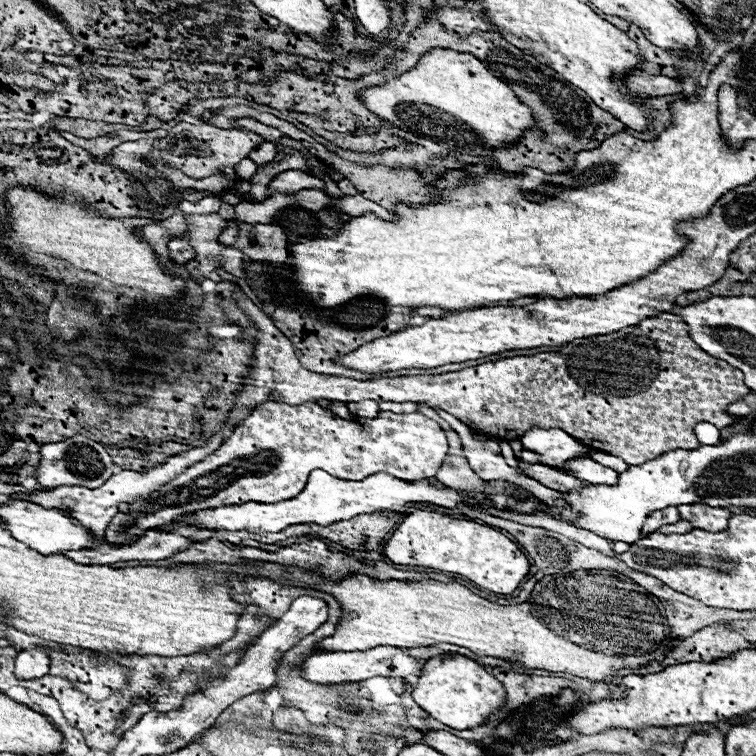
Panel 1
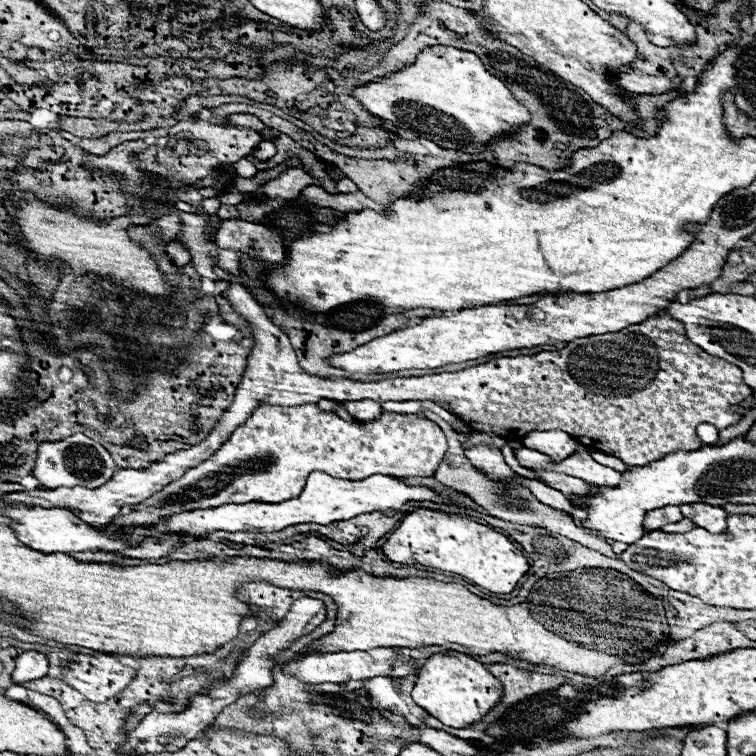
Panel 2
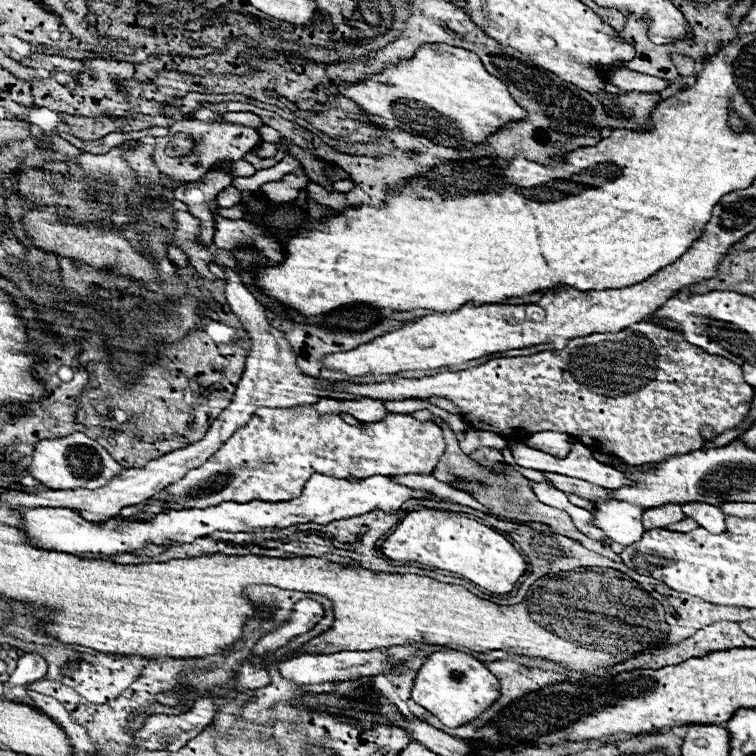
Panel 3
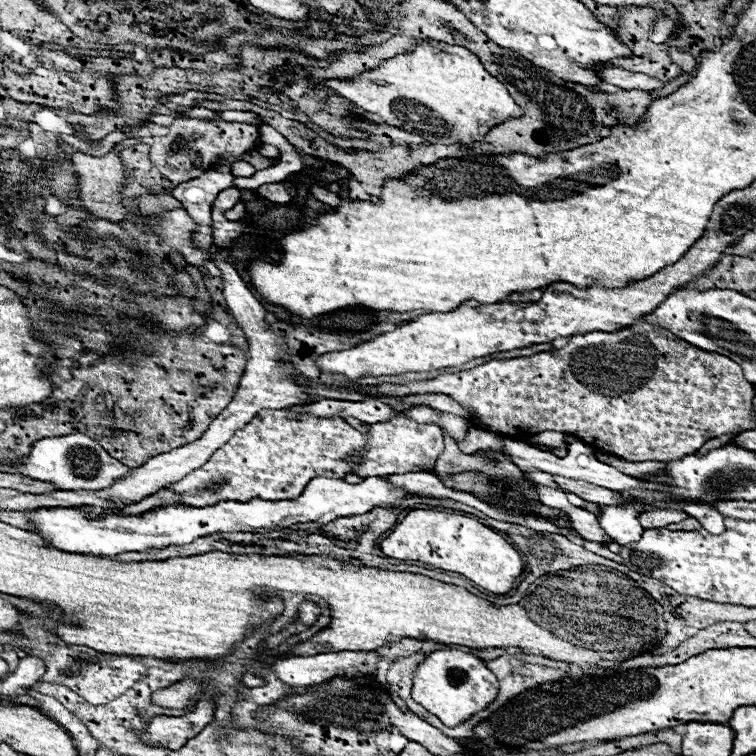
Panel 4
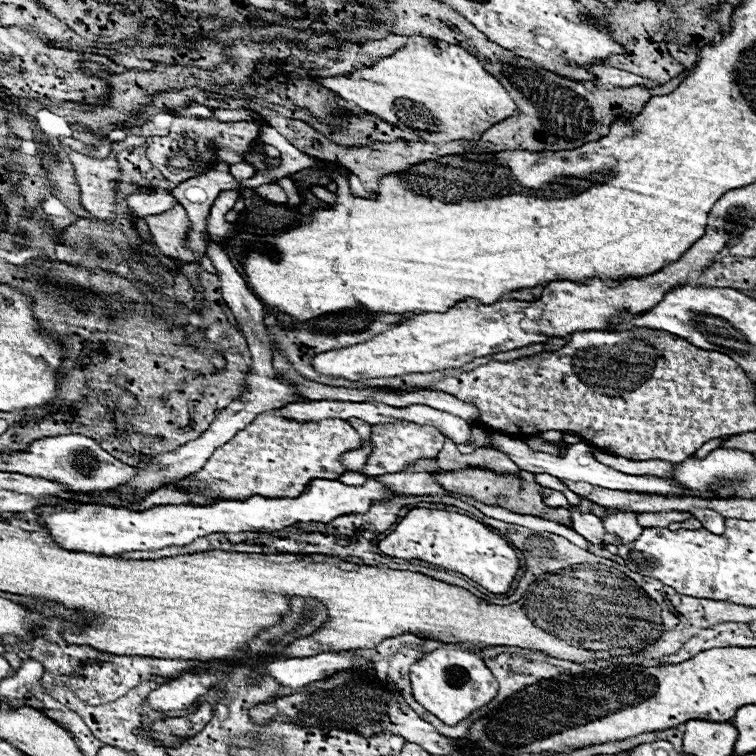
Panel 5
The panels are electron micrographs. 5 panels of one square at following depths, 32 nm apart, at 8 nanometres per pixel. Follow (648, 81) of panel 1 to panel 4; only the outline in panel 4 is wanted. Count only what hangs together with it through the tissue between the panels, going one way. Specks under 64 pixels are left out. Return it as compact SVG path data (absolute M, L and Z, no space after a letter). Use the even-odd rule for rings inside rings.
M612 66L598 68L598 74L600 74L600 80L604 84L612 84L612 86L618 86L622 90L652 92L652 90L660 90L660 88L666 86L666 82L662 82L658 78L638 74L638 72L628 72L628 70L622 70L622 68L612 68Z

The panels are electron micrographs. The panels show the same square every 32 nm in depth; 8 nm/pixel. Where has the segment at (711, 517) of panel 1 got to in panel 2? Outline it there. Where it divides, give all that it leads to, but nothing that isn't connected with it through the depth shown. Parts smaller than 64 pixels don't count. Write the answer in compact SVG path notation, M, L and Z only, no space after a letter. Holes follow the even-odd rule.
M692 504L692 506L680 506L680 510L682 510L684 518L692 520L694 526L698 526L698 528L704 528L712 534L720 534L726 530L728 512L724 512L724 508Z

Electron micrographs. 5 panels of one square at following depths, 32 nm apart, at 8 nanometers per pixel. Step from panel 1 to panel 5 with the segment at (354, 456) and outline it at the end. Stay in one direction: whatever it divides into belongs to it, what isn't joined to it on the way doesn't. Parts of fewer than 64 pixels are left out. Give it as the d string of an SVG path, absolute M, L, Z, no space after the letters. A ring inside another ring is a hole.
M266 410L254 418L252 424L248 424L244 430L240 430L230 442L220 446L212 458L200 468L198 472L190 474L180 482L178 486L182 490L190 490L186 496L190 504L194 506L206 506L214 504L216 500L246 500L250 496L262 496L262 498L296 498L304 492L306 484L312 478L340 478L346 470L346 466L340 462L342 454L348 450L360 448L362 440L360 434L340 418L330 420L312 420L312 430L306 430L310 422L292 422L284 418L278 410ZM396 420L390 424L372 426L372 452L360 474L364 476L382 476L382 474L396 474L404 472L410 464L418 460L434 460L444 446L444 434L436 430L436 426L416 426L408 420Z

